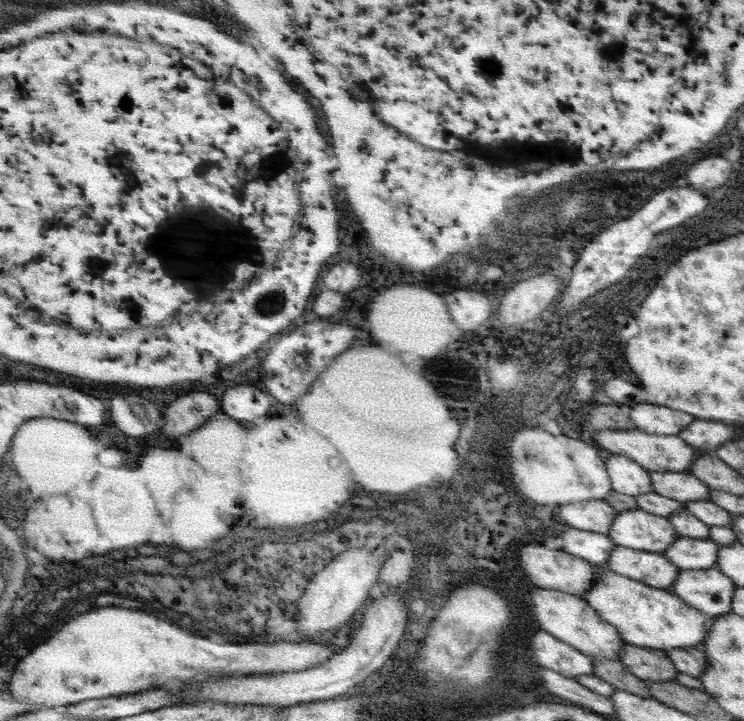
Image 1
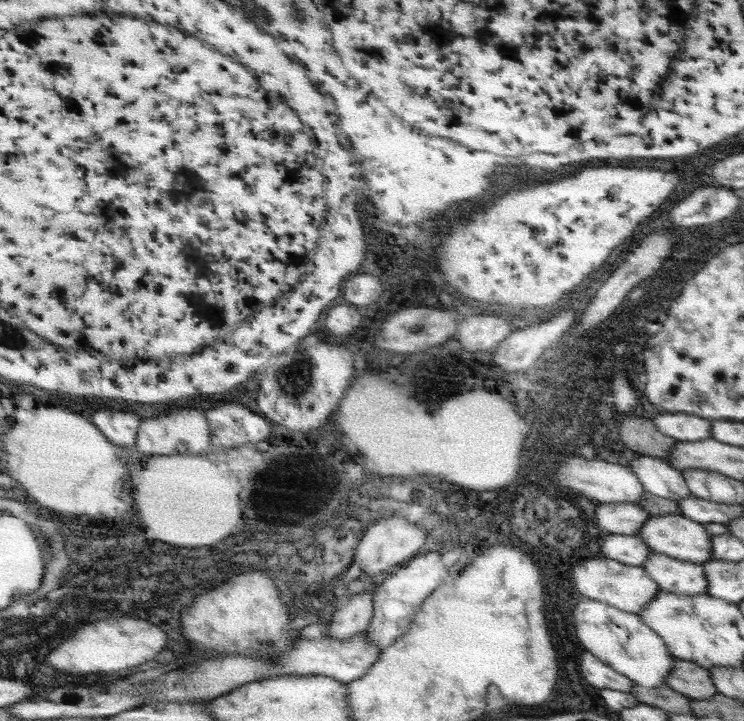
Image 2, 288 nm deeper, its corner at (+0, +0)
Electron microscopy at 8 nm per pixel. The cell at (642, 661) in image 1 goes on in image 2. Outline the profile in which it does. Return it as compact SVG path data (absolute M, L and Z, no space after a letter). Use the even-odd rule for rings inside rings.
M671 658L671 662L673 666L669 668L663 684L669 686L673 692L683 694L685 698L693 698L693 700L711 698L717 692L705 668L697 666L695 662L677 660L677 658Z

